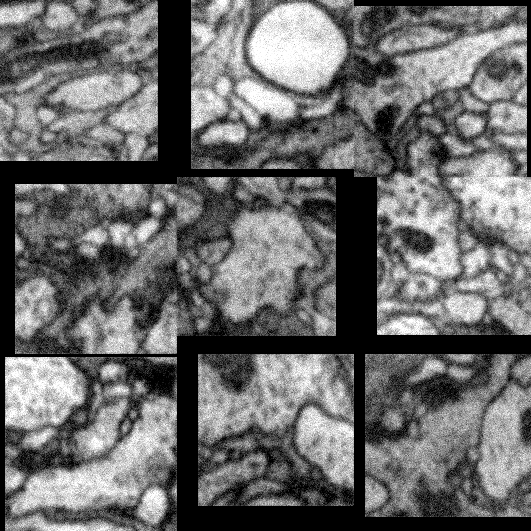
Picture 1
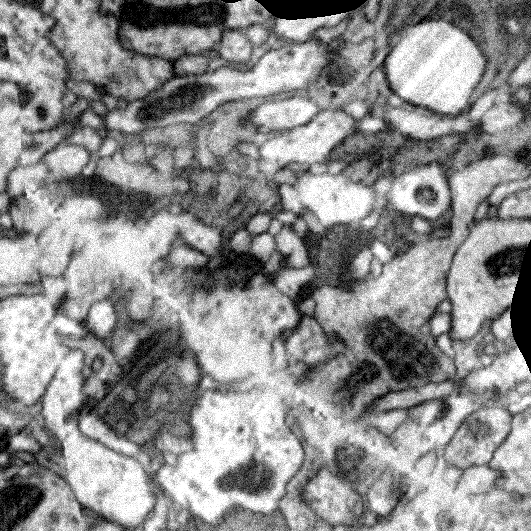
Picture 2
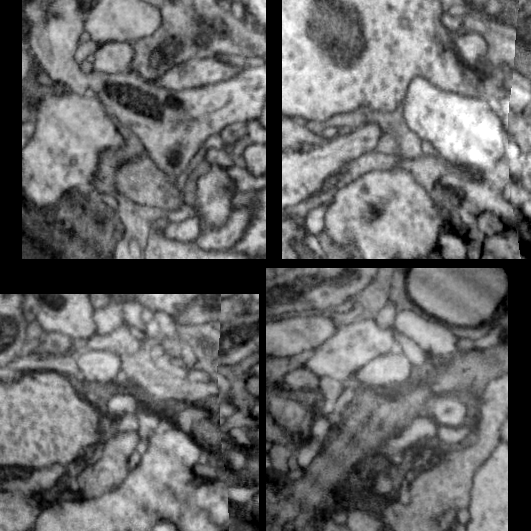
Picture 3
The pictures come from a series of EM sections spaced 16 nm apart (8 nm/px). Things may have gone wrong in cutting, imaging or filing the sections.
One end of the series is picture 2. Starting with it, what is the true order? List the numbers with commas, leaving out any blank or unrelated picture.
2, 1, 3

